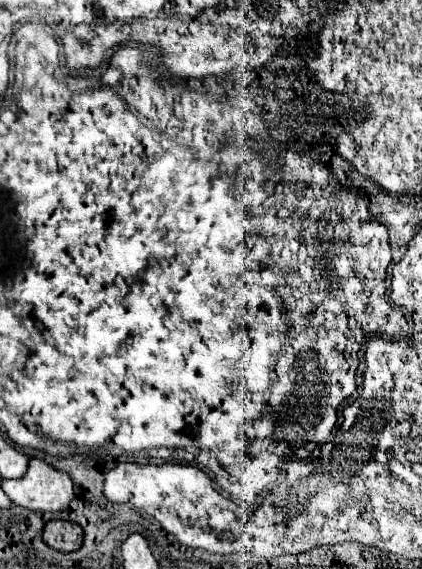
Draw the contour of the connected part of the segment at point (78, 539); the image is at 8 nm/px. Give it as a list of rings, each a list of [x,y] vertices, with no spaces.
[[[49,521],[43,527],[43,541],[51,549],[71,553],[83,543],[83,529],[71,521]]]

